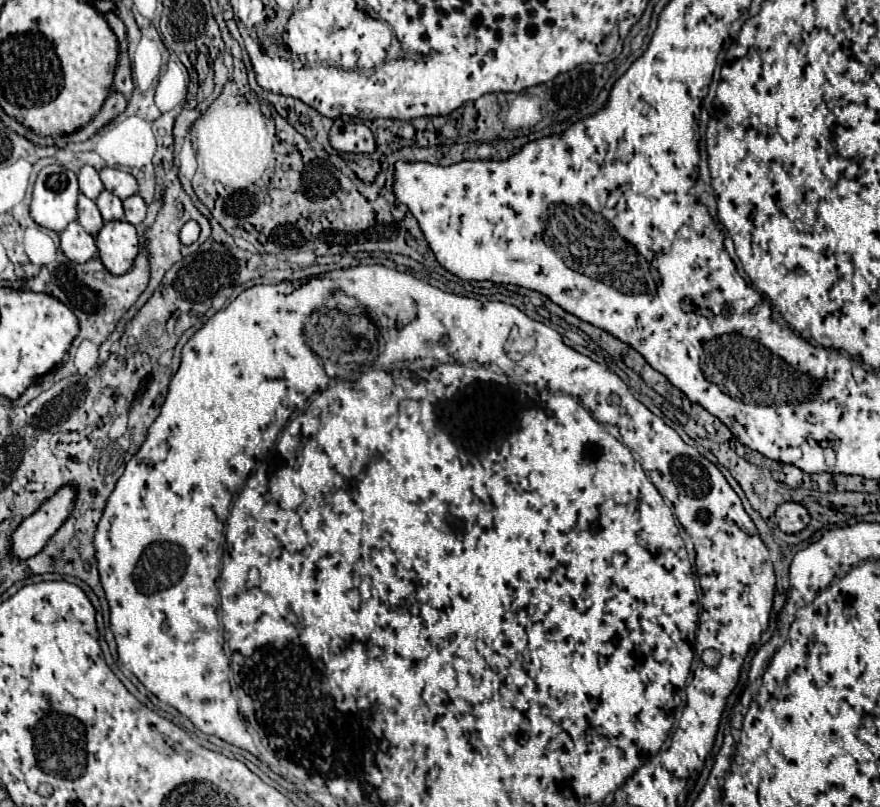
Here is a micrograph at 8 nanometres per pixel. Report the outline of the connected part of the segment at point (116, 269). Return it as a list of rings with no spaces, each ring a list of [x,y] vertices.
[[[109,221],[97,235],[99,259],[111,275],[123,275],[131,269],[139,253],[139,239],[133,225],[127,221]]]

